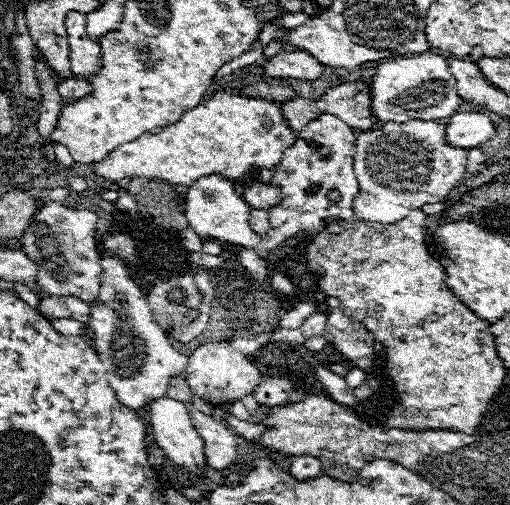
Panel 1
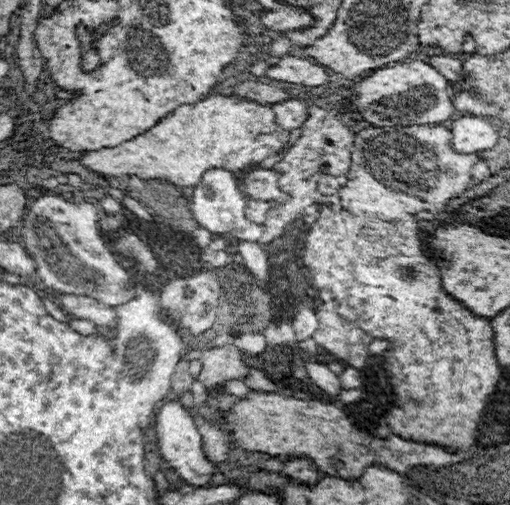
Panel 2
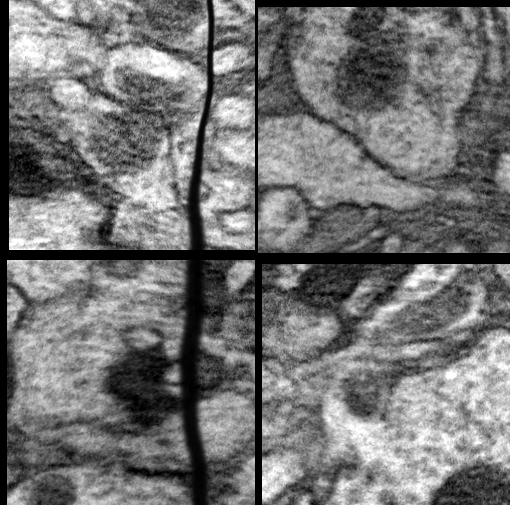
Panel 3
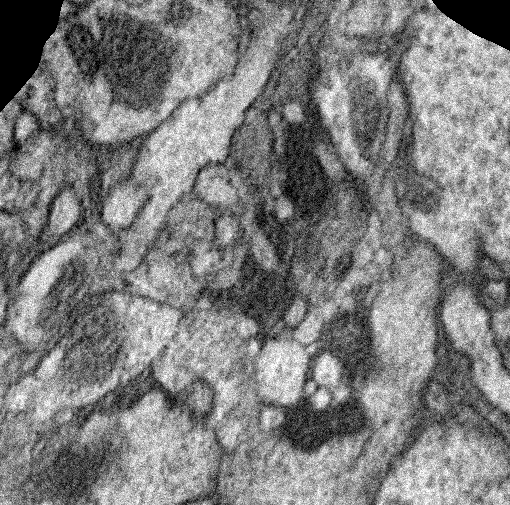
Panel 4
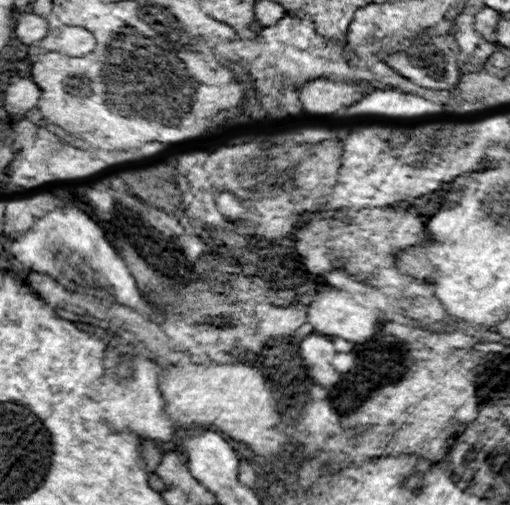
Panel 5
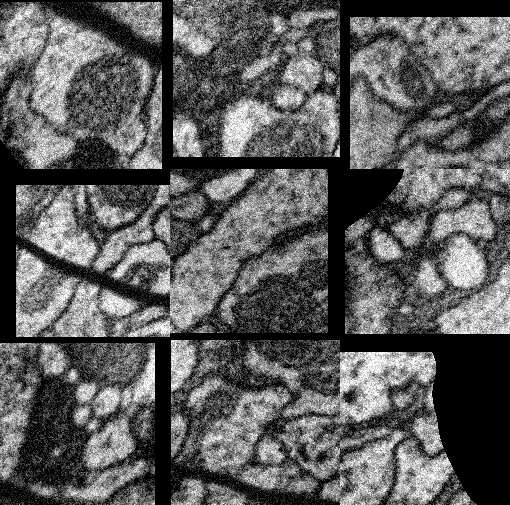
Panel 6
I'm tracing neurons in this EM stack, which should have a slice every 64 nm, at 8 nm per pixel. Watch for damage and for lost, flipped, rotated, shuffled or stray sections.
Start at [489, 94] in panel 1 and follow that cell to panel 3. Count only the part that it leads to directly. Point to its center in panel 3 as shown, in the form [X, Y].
[121, 27]

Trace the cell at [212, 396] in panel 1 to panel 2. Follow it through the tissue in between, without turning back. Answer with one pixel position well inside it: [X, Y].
[218, 366]

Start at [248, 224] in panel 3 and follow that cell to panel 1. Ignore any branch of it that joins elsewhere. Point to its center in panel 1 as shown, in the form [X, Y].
[259, 220]

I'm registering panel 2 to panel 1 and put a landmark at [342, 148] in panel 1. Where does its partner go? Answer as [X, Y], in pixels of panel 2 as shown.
[338, 143]

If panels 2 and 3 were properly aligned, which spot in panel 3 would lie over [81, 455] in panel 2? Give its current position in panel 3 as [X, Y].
[415, 486]

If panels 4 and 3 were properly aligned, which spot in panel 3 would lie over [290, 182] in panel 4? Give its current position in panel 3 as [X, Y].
[318, 276]

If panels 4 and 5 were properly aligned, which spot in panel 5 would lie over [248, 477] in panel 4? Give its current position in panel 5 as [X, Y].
[457, 344]

